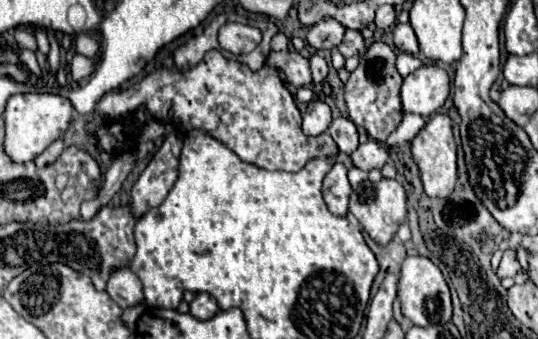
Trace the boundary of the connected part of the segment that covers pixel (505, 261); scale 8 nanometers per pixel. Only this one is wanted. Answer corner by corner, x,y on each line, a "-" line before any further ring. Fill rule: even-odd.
508,249
504,251
504,257
500,261
500,267
498,267
498,277
504,279
504,277
514,277
518,271
520,271
520,263
516,259
516,251
514,249

